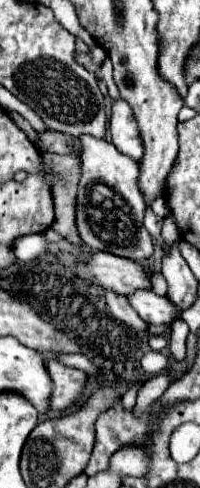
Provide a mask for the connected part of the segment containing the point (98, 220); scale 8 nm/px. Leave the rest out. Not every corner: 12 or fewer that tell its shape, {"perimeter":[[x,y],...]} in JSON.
{"perimeter":[[78,137],[76,227],[92,251],[152,255],[138,161]]}

